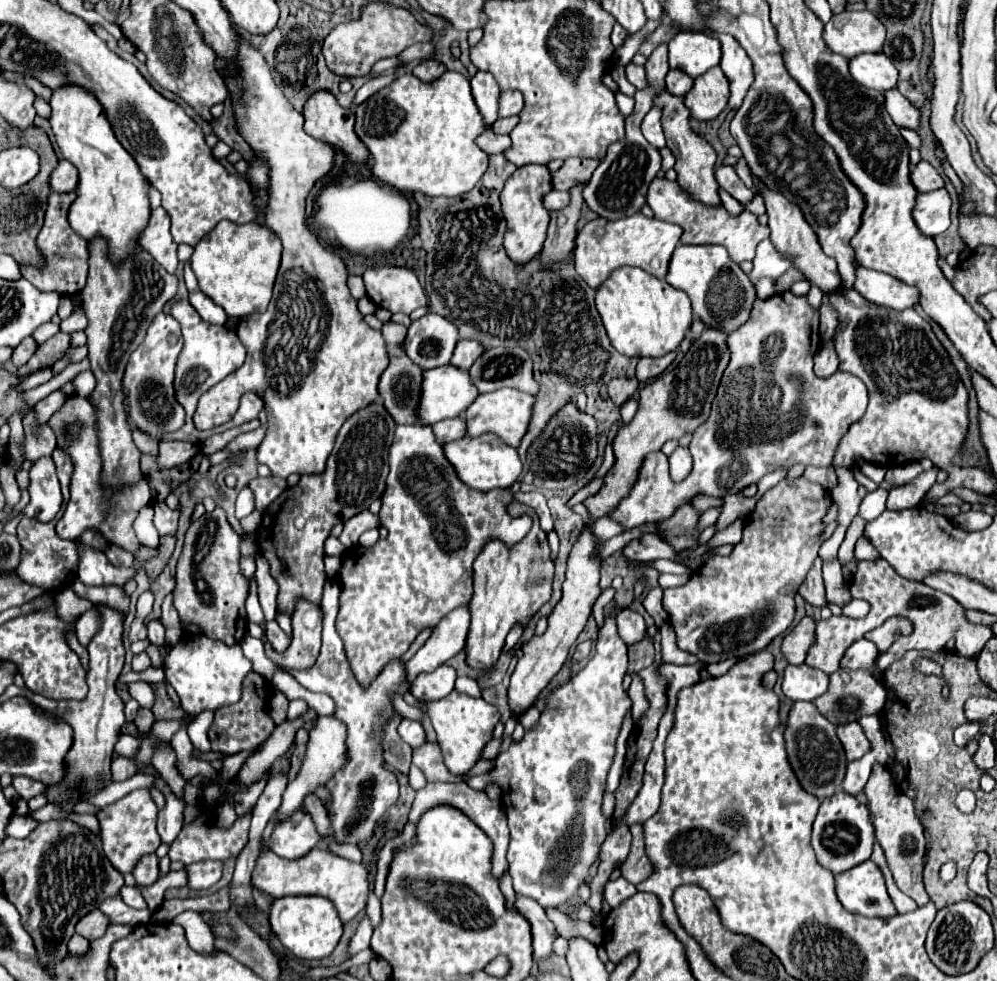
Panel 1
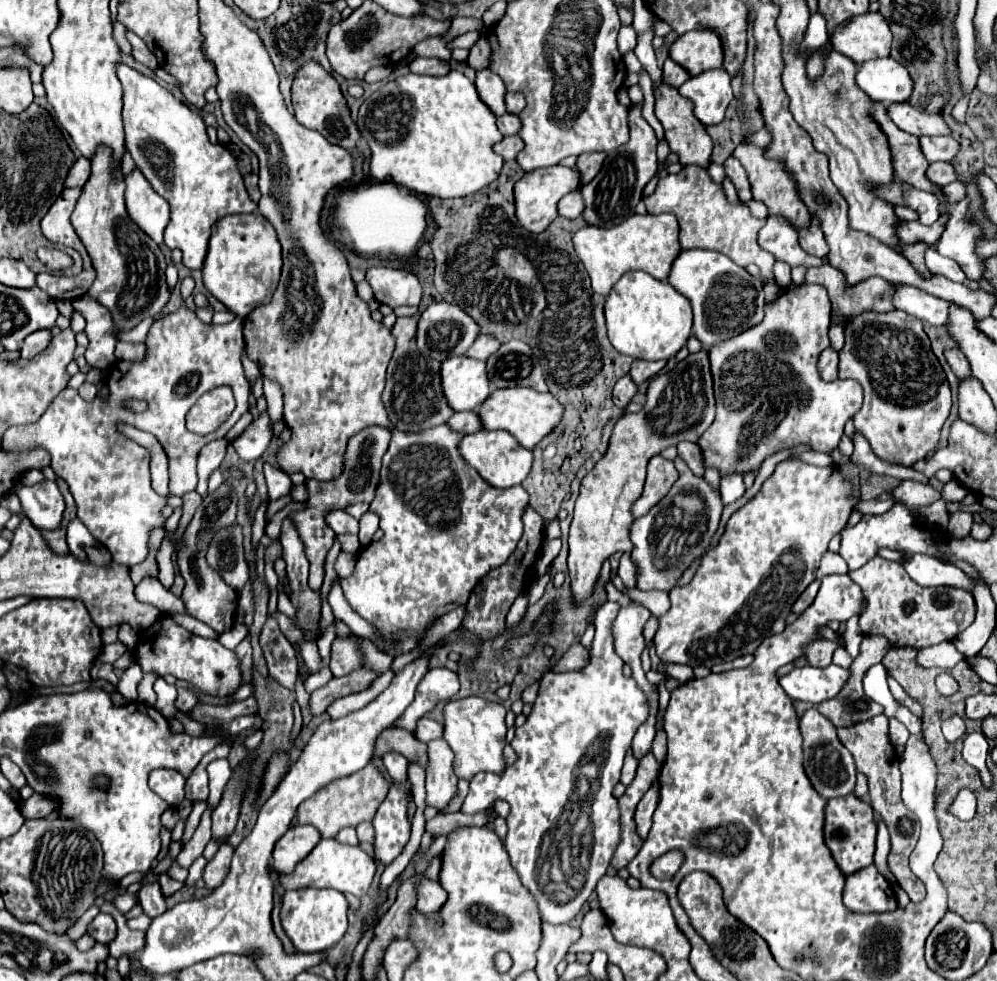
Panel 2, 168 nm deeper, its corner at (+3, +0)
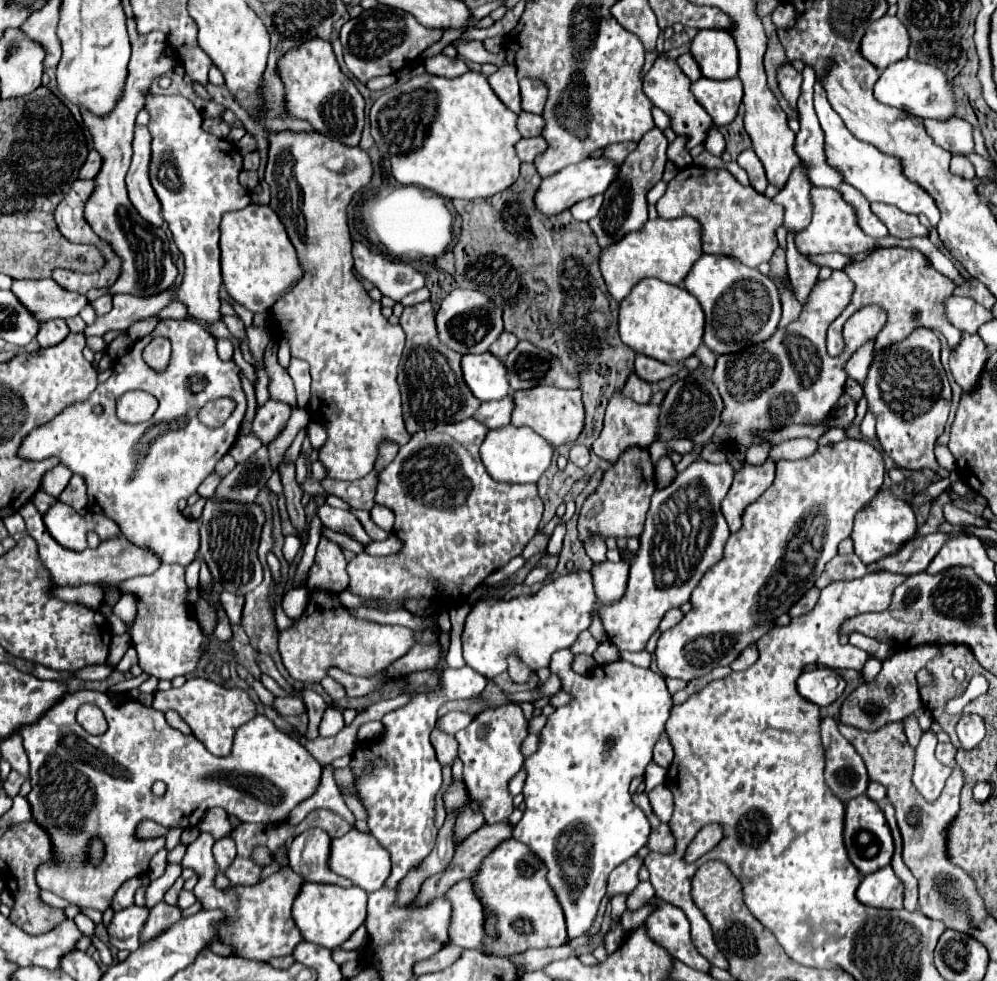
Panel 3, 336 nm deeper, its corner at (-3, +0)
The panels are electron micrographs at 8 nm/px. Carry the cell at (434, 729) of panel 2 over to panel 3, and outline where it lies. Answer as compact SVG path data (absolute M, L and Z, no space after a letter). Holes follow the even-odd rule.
M451 711L443 717L439 717L437 729L445 731L447 735L455 735L457 731L465 729L471 723L471 719L473 719L473 715L467 715L467 713L461 713L461 711Z

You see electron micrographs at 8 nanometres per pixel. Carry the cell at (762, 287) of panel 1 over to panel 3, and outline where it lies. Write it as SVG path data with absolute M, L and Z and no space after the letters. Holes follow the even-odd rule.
M685 167L667 183L665 195L657 201L657 213L663 219L689 215L701 223L701 249L713 255L737 257L747 267L759 267L769 261L779 247L775 231L783 223L783 209L753 187L741 185L727 169Z

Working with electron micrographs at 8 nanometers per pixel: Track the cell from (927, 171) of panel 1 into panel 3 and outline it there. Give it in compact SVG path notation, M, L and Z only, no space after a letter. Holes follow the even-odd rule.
M953 157L951 159L951 167L949 167L955 175L959 175L959 177L963 177L963 179L969 179L969 181L973 181L975 179L975 169L973 169L973 165L969 163L969 159L967 157Z

